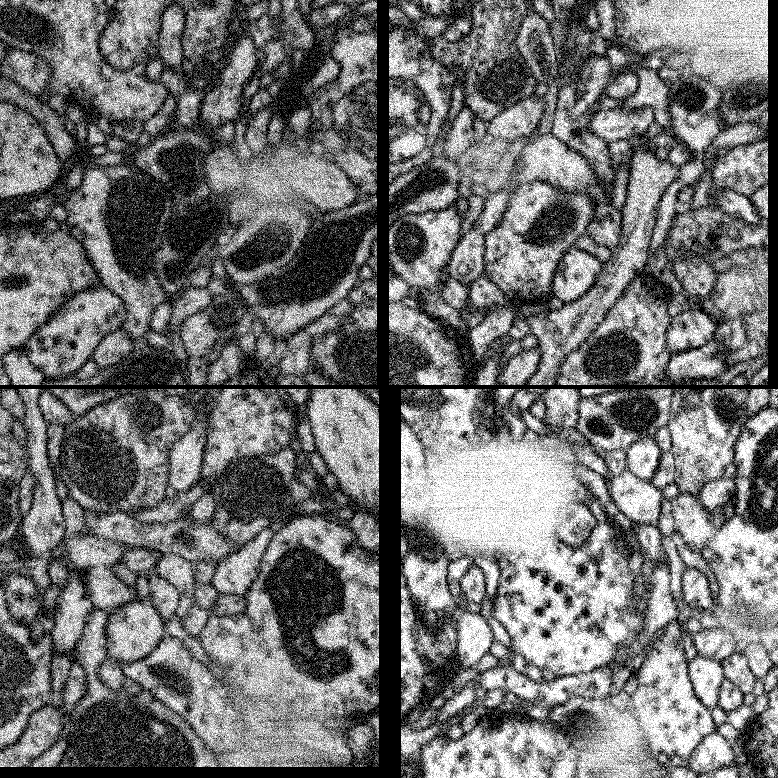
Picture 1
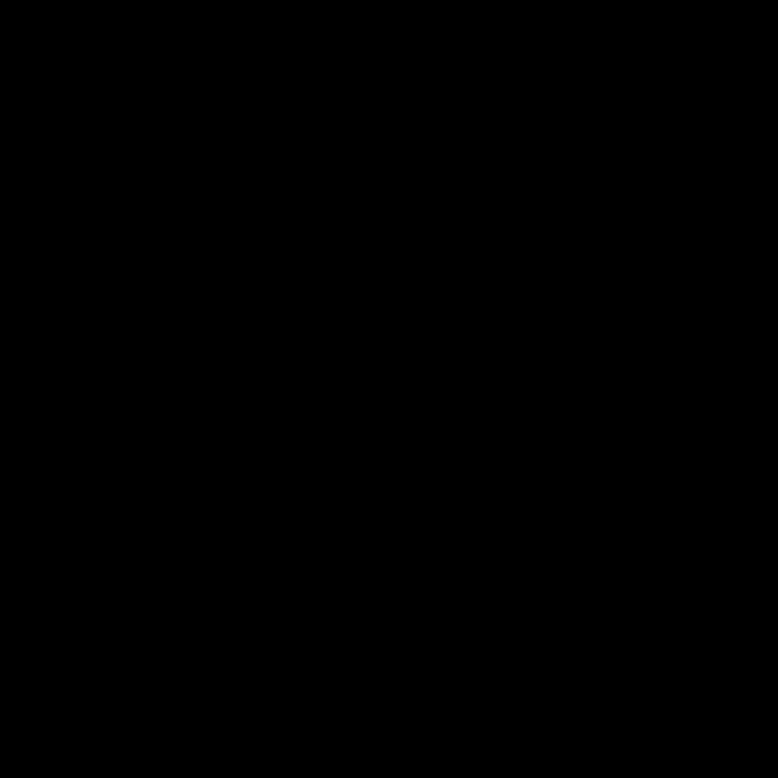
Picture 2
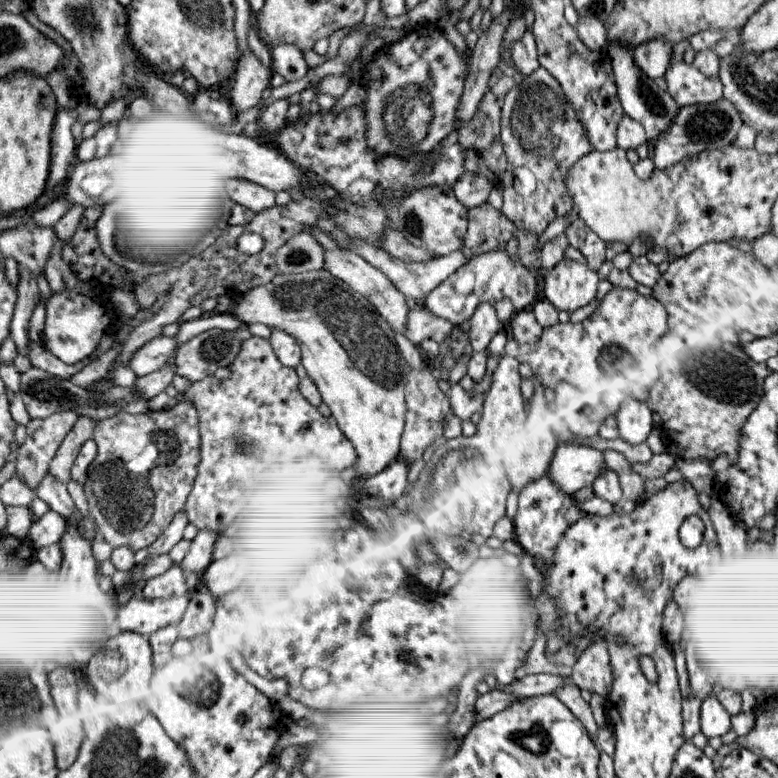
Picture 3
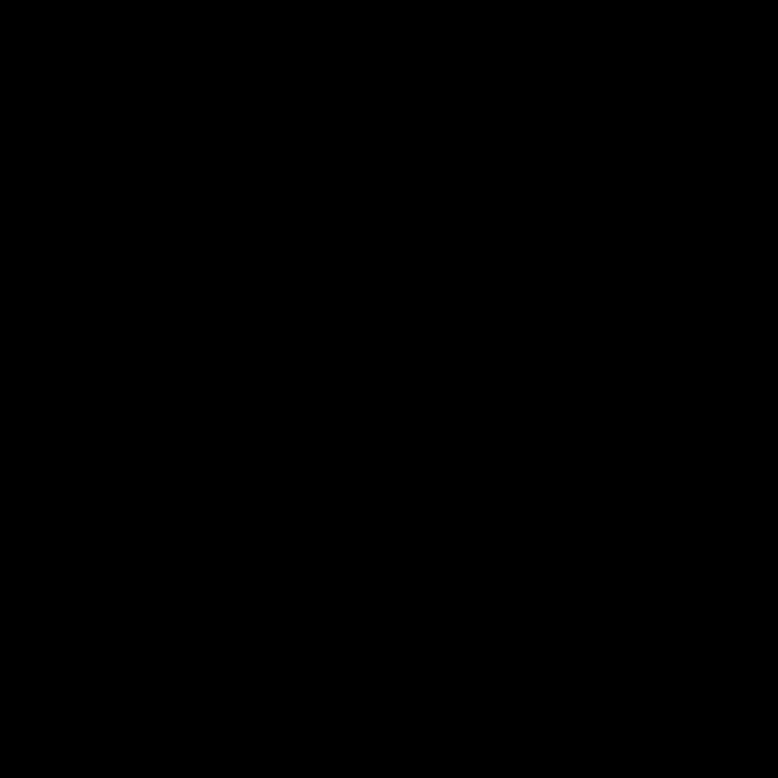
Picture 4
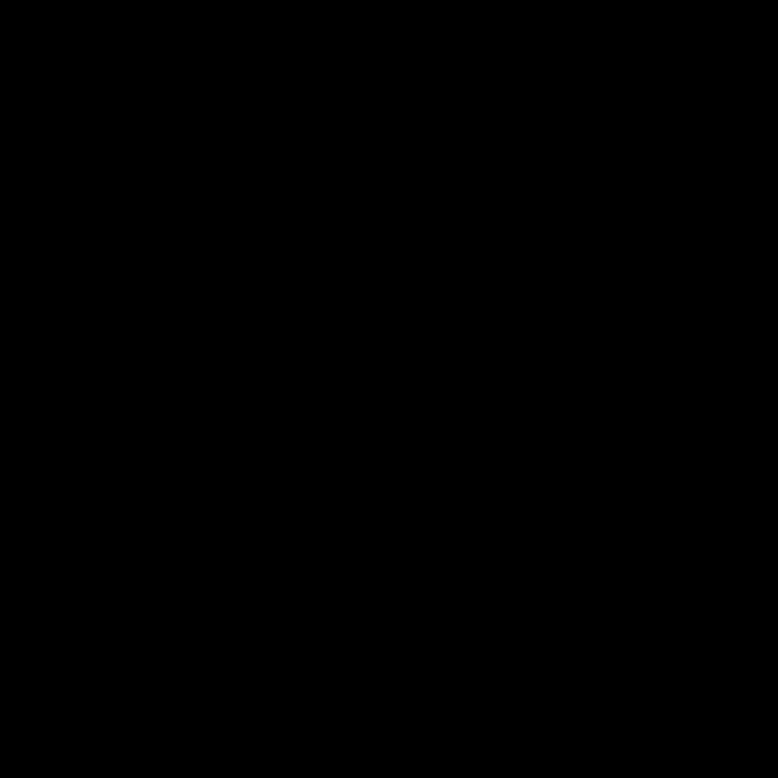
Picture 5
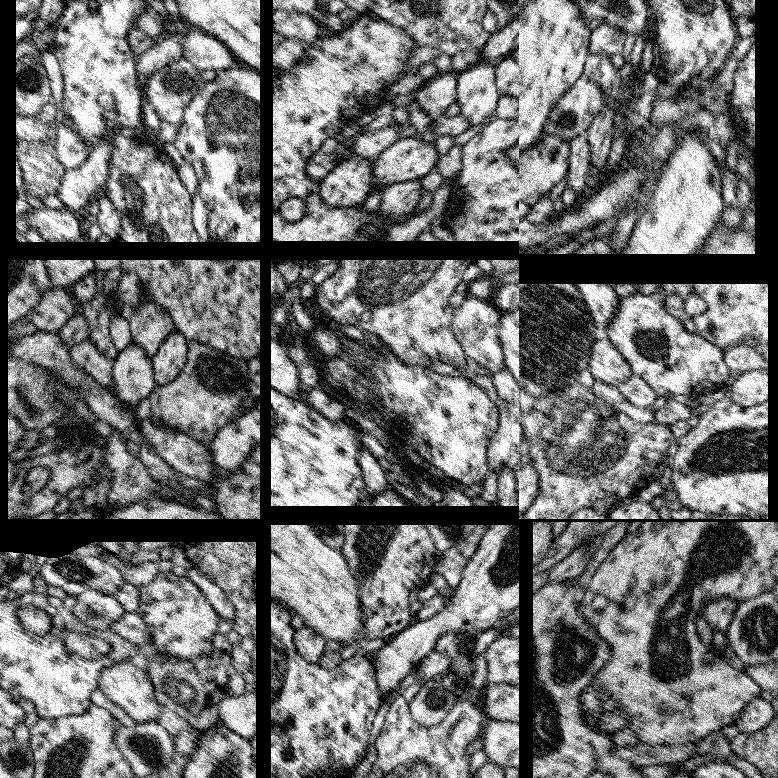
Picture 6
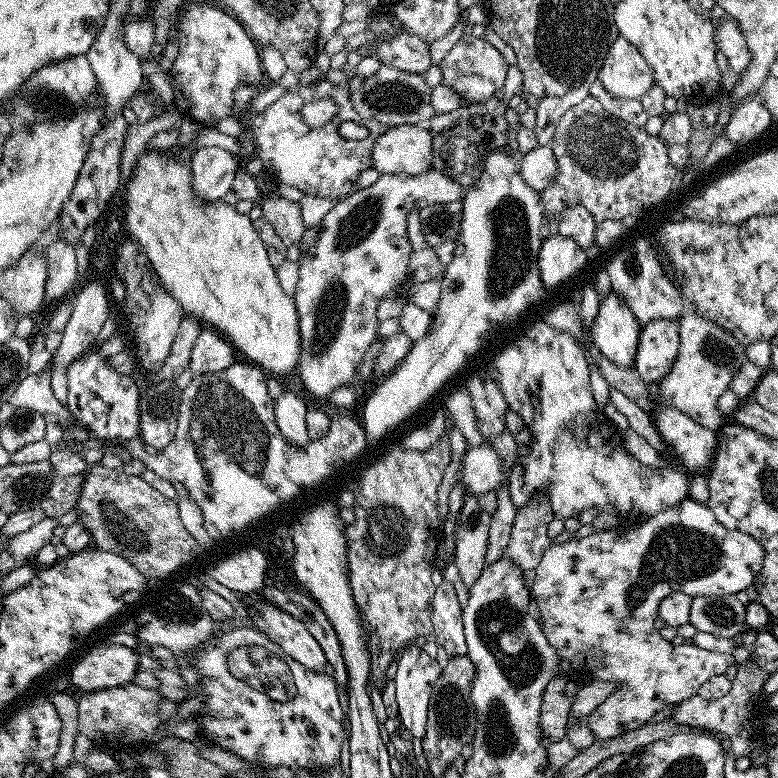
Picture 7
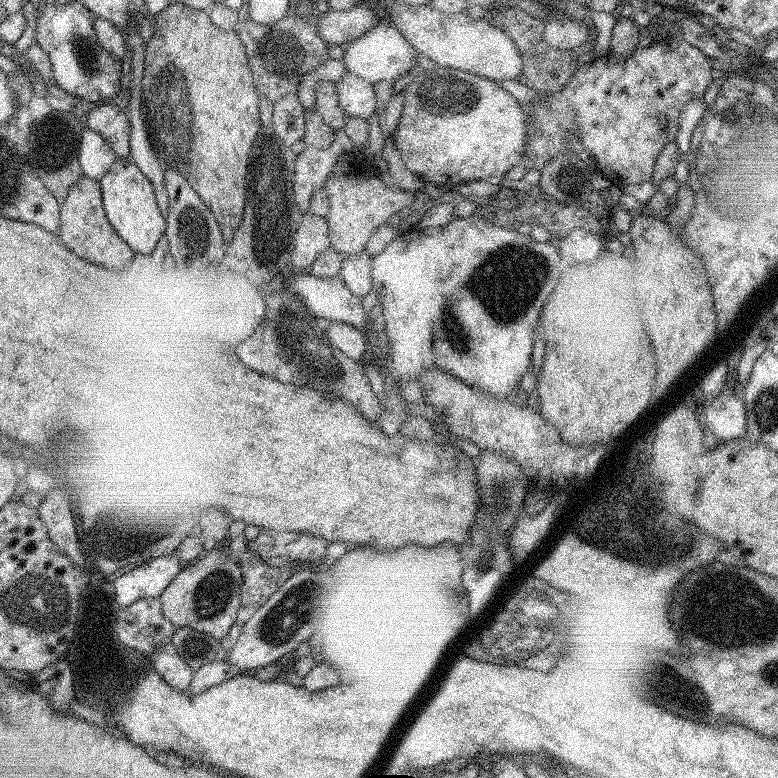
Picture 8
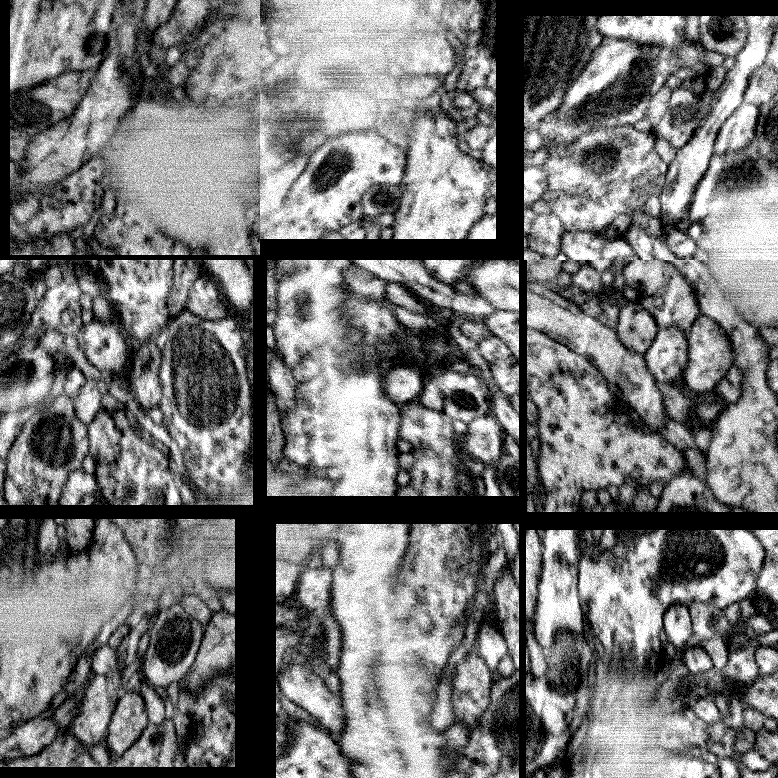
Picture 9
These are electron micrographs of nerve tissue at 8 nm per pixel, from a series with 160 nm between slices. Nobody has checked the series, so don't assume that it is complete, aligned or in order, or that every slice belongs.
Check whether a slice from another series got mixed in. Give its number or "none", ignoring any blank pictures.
8

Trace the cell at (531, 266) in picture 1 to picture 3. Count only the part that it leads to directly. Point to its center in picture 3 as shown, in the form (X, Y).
(488, 278)

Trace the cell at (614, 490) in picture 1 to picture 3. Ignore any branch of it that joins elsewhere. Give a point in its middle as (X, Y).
(573, 468)

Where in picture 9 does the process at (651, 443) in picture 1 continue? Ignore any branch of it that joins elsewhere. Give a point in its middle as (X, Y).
(636, 329)

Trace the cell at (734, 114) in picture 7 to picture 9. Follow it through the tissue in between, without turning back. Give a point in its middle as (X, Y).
(739, 130)

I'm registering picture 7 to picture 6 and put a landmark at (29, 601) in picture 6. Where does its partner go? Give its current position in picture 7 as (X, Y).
(324, 87)

